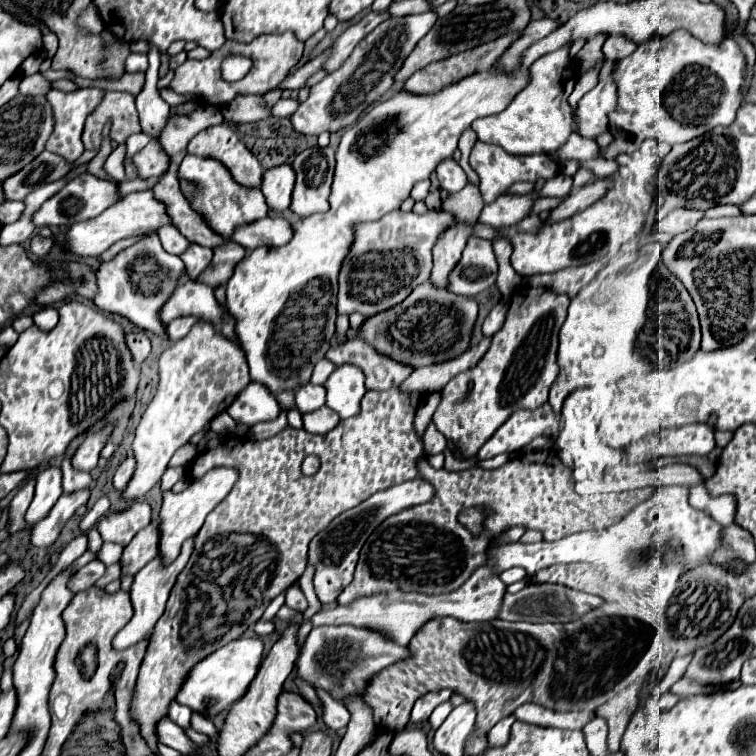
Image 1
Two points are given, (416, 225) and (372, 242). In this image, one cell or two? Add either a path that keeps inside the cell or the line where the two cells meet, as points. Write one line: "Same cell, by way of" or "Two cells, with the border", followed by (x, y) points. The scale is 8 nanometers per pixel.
Same cell, by way of (376, 243)

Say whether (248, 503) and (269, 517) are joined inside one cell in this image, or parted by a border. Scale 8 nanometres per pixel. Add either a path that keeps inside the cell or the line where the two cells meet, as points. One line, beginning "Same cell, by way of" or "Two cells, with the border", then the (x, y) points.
Same cell, by way of (246, 518), (258, 526)

